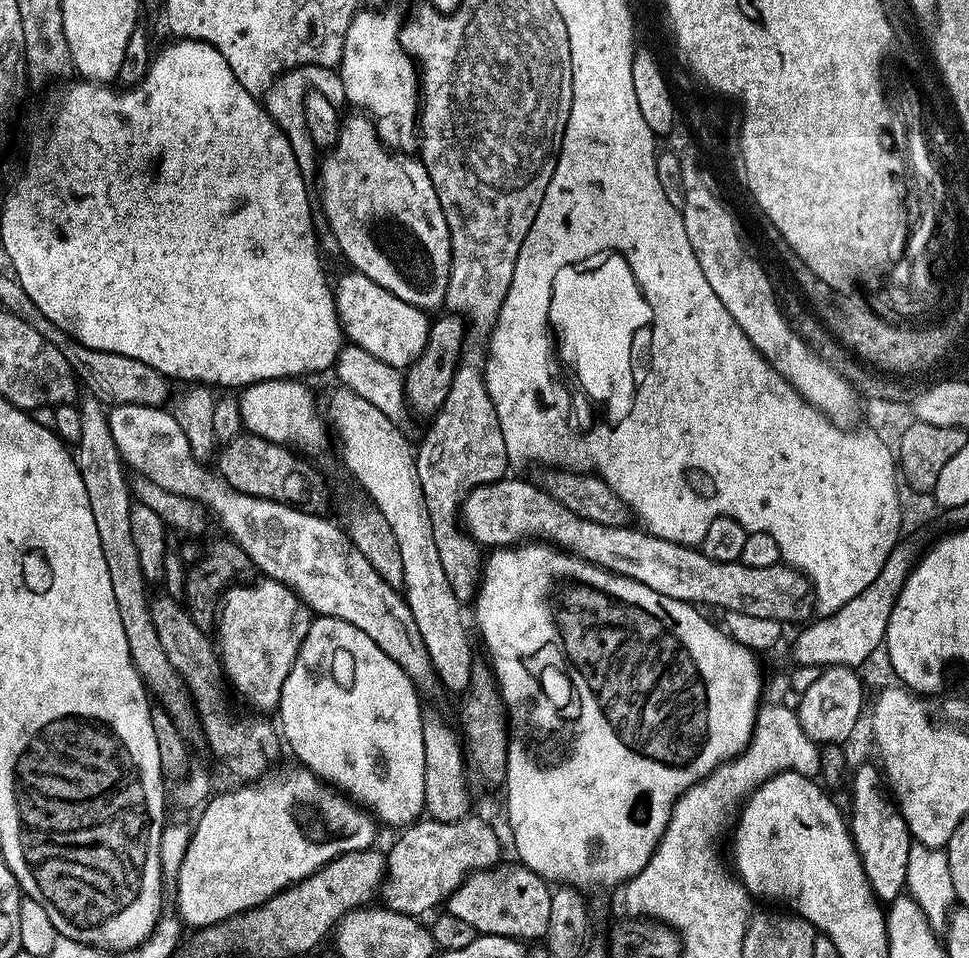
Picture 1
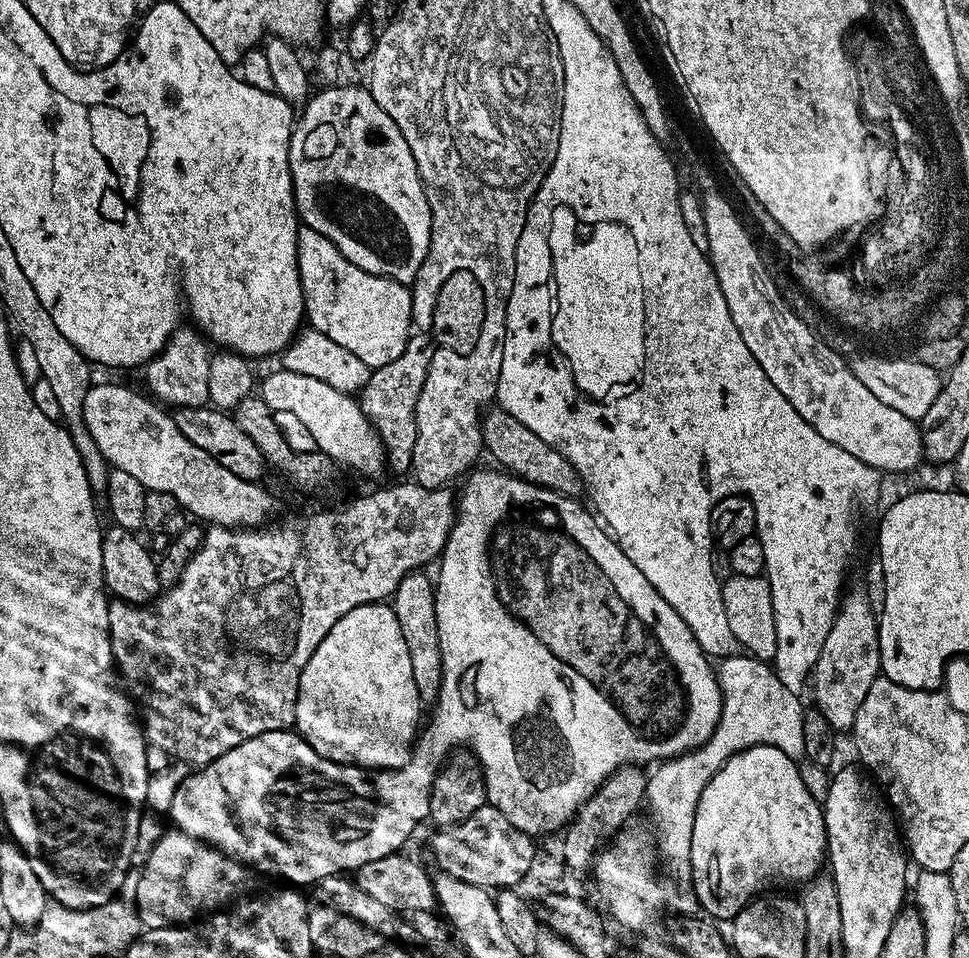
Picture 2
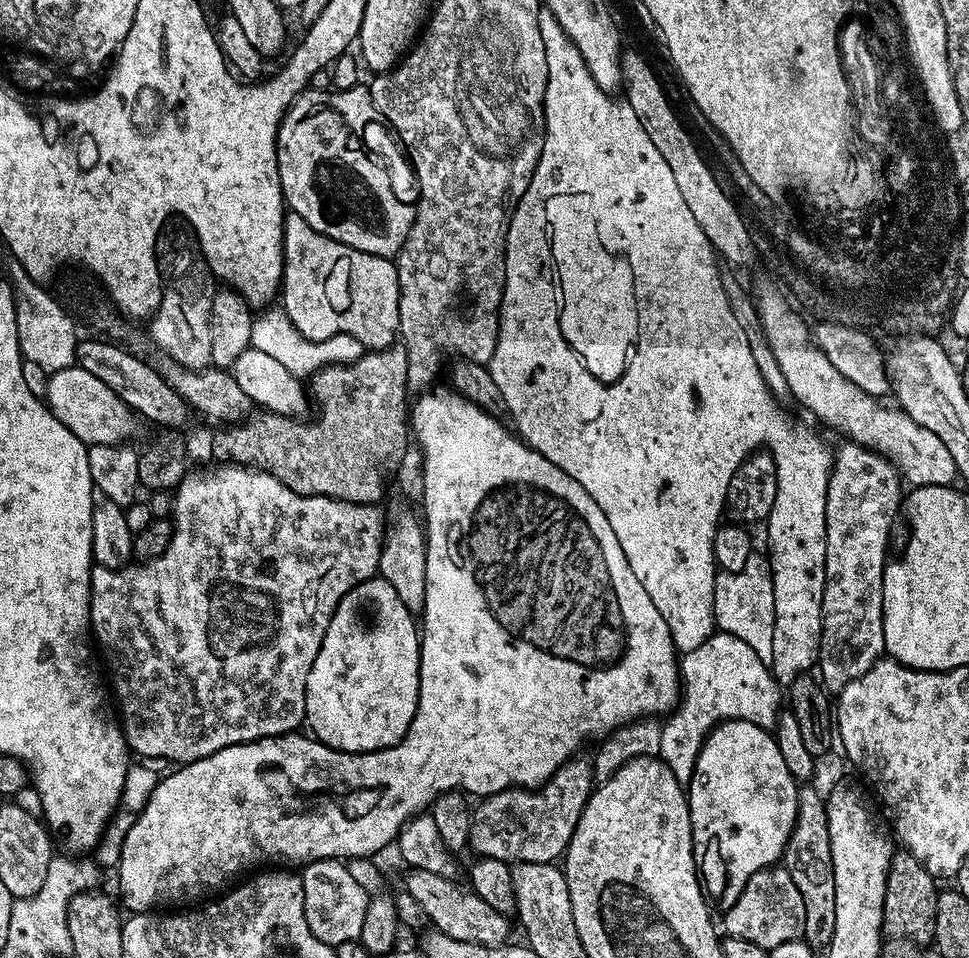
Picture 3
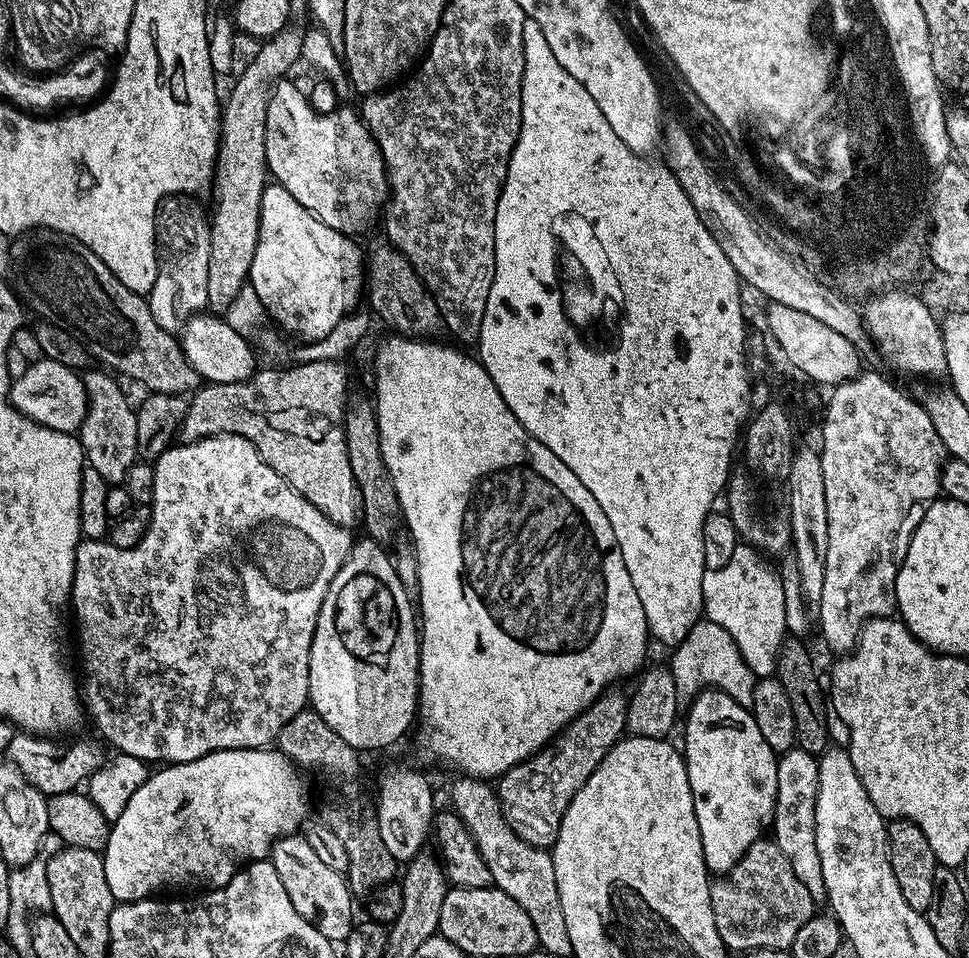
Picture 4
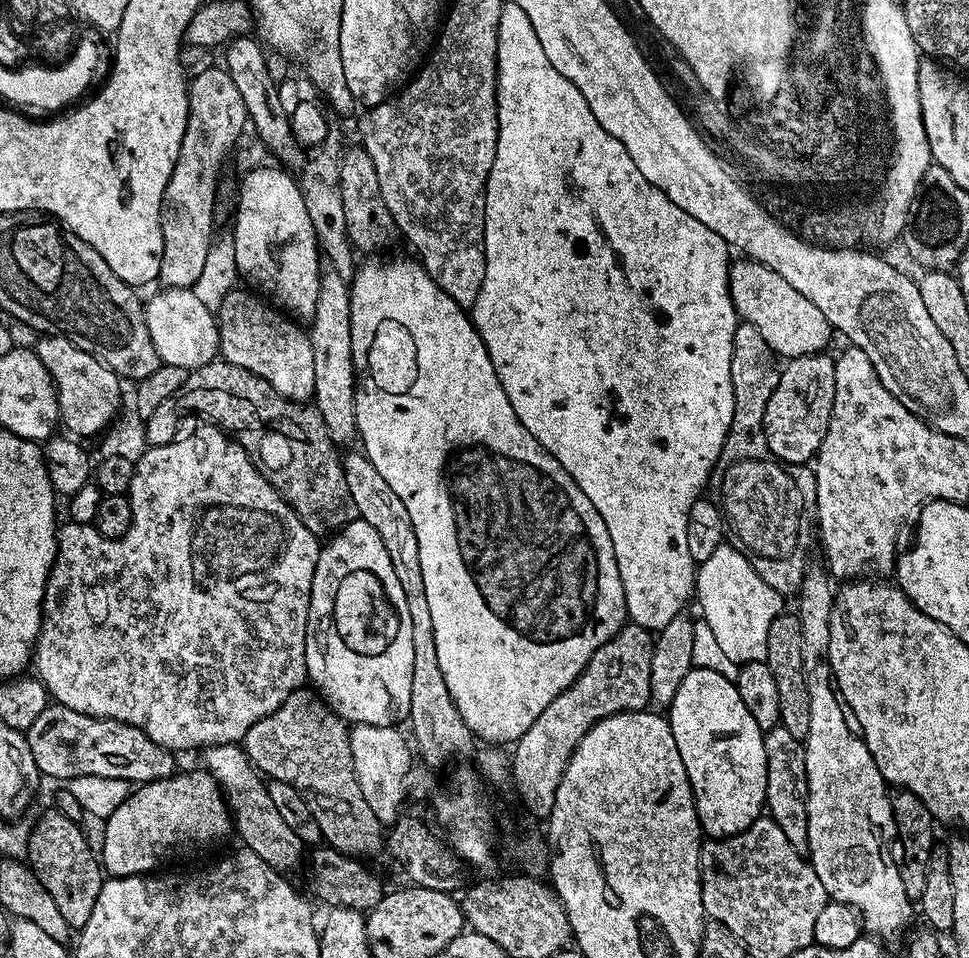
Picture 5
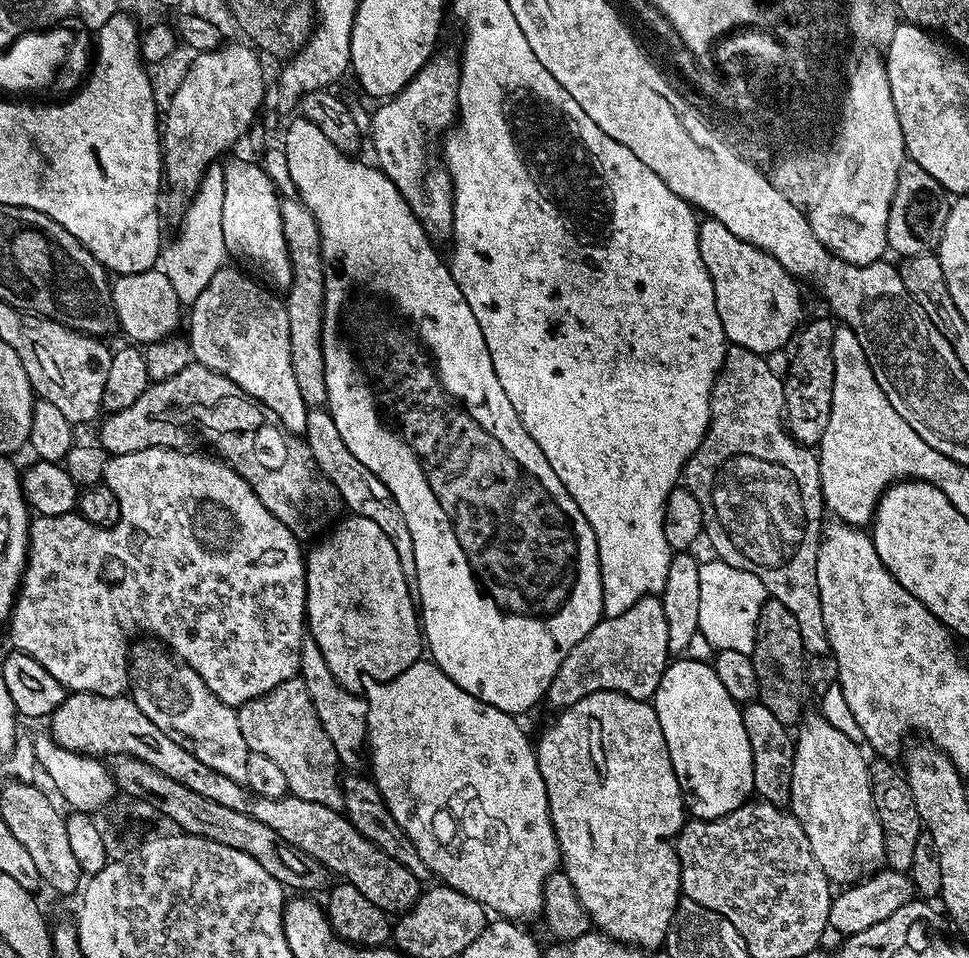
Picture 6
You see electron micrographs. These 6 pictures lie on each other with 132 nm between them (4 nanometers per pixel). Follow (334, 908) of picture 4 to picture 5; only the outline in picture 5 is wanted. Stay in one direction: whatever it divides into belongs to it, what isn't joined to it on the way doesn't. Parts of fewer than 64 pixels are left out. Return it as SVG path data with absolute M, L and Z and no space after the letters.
M216 744L213 748L203 749L202 756L203 767L220 783L220 790L224 793L225 801L234 817L235 835L244 839L243 847L258 854L264 864L281 874L287 873L287 868L298 867L300 859L303 856L305 859L306 845L278 814L278 809L268 793L267 783L262 779L261 773L256 771L243 747L240 744Z

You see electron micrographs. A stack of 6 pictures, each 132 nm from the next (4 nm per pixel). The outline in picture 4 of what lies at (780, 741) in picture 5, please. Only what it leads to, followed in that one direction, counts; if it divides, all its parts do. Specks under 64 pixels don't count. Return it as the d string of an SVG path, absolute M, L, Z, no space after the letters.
M798 747L789 749L777 759L778 794L776 809L770 825L778 850L786 854L790 866L816 902L823 901L826 893L822 882L822 858L818 858L816 837L816 803L818 802L819 759Z

